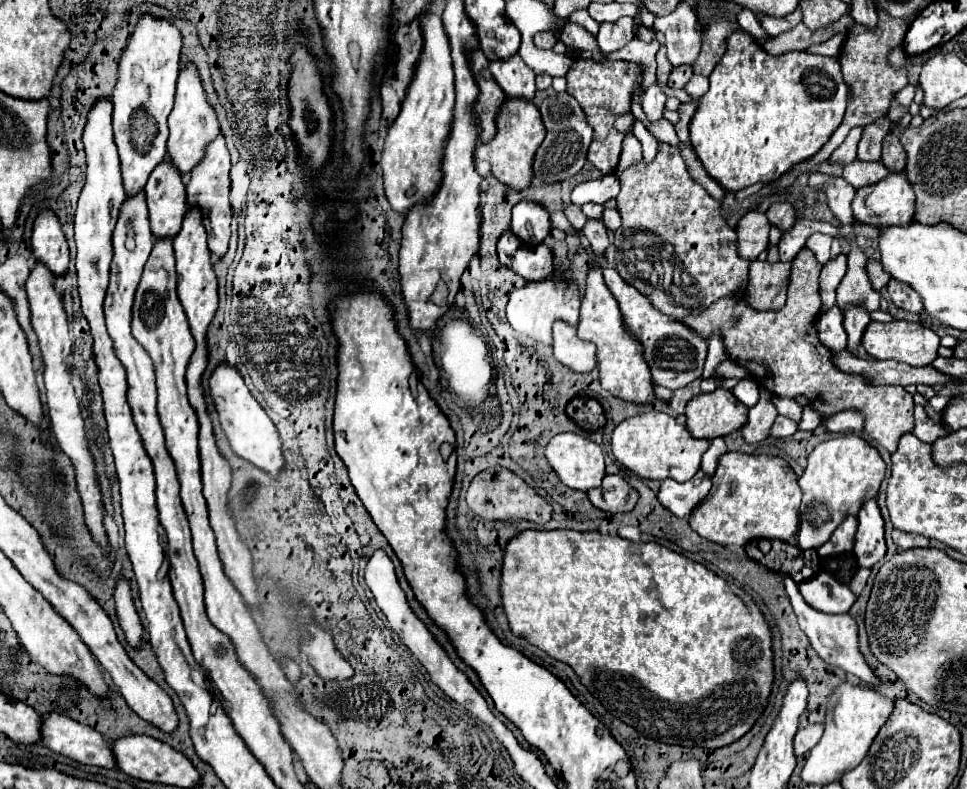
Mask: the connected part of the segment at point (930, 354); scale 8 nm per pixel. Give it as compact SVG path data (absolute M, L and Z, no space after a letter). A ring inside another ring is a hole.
M893 320L887 324L871 322L871 326L863 334L861 344L877 360L897 360L909 366L927 366L937 358L939 336L931 328L923 328L923 324L917 322L903 322L903 320Z

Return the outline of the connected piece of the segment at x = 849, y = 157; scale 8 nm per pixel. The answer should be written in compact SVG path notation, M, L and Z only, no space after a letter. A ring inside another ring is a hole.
M855 126L855 128L851 128L849 130L849 134L847 134L847 138L845 138L845 142L831 154L831 162L841 162L841 164L849 164L849 162L853 162L857 156L857 144L859 144L859 138L861 138L861 132L863 132L863 128L861 126Z

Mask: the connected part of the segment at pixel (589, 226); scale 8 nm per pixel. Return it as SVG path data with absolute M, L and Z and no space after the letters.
M587 218L587 224L583 228L583 234L591 242L591 248L593 248L595 254L605 254L607 252L609 240L607 240L607 230L605 230L605 226L603 226L601 220Z

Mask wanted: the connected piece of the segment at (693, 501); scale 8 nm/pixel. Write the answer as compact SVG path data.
M699 470L691 480L677 482L673 478L665 478L659 490L659 502L669 508L675 516L685 518L693 512L693 508L709 494L711 490L711 476Z

